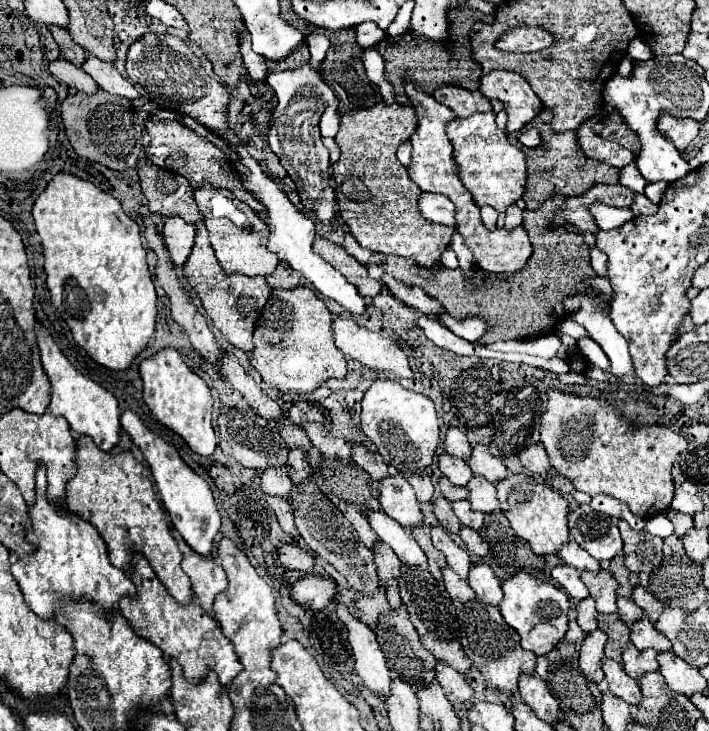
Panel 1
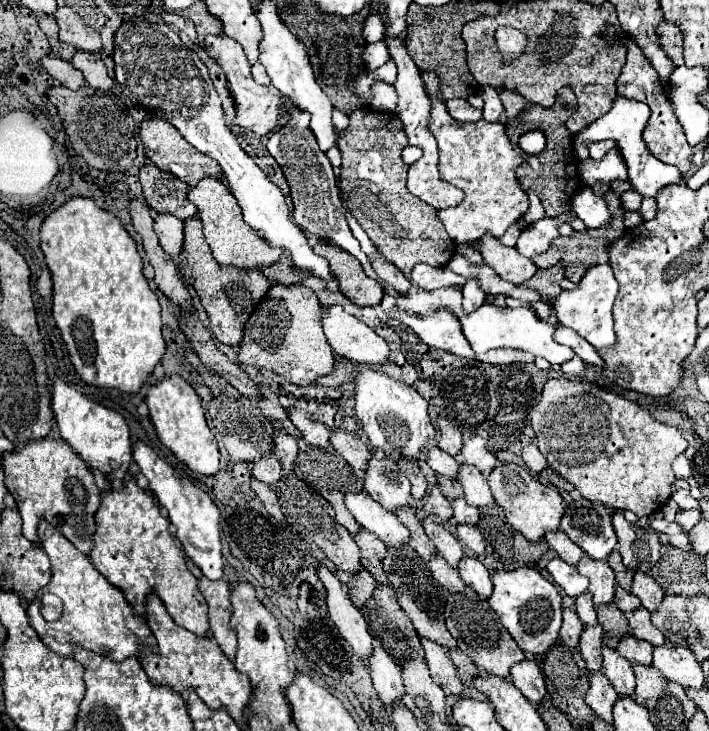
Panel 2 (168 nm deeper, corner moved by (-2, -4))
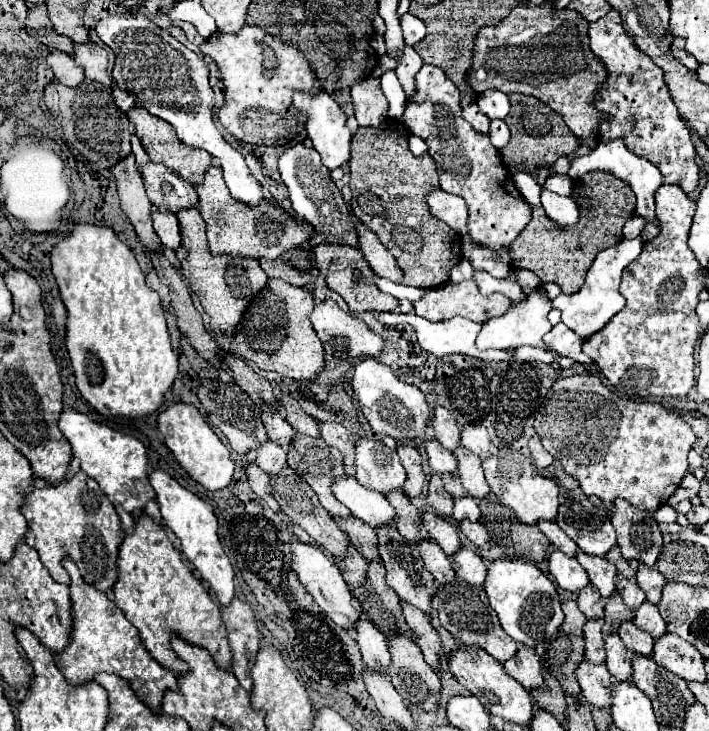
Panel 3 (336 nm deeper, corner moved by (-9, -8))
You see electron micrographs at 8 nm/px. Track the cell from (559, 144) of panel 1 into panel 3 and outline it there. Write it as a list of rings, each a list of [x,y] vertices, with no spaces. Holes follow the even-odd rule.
[[[509,94],[509,102],[511,112],[505,116],[505,124],[511,130],[511,140],[501,150],[501,158],[505,162],[525,164],[527,172],[533,174],[537,166],[551,166],[563,154],[575,152],[579,148],[579,140],[575,138],[575,134],[571,134],[571,130],[563,122],[563,116],[551,110],[547,104],[527,94]]]

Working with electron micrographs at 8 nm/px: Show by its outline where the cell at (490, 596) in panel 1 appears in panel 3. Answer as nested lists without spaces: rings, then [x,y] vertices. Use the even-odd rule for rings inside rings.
[[[461,546],[449,558],[451,558],[453,570],[459,578],[463,578],[465,582],[471,582],[473,586],[483,586],[483,578],[487,576],[487,566],[481,560],[481,556],[477,556],[473,550]]]

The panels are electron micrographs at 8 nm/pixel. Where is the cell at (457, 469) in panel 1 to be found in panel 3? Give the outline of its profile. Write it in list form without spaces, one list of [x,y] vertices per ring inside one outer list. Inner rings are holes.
[[[427,440],[427,442],[425,442],[425,450],[427,450],[429,468],[431,468],[433,472],[439,472],[439,474],[457,472],[453,452],[447,452],[437,440]]]

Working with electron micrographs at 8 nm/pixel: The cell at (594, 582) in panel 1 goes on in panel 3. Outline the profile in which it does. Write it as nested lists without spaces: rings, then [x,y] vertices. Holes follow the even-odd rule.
[[[577,552],[575,558],[587,570],[591,584],[595,584],[599,588],[601,596],[609,598],[615,592],[615,576],[617,576],[615,566],[611,562],[607,562],[605,558],[591,556],[591,554],[585,554],[585,552]]]

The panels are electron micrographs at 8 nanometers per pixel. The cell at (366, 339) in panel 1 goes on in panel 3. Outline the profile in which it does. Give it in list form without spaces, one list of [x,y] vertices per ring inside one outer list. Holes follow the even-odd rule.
[[[335,300],[319,302],[319,304],[313,308],[309,320],[311,320],[313,330],[317,332],[319,340],[323,342],[325,354],[329,354],[329,356],[335,356],[335,358],[341,358],[341,360],[377,358],[379,352],[383,350],[383,338],[377,336],[377,334],[373,334],[373,332],[369,330],[369,326],[367,326],[361,318],[351,316],[349,312],[341,310]]]

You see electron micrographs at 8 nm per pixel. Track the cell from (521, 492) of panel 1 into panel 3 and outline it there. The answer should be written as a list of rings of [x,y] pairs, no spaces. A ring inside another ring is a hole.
[[[507,450],[503,456],[491,454],[487,460],[483,460],[483,470],[485,470],[485,478],[487,478],[487,484],[491,486],[493,494],[505,506],[513,508],[517,512],[519,520],[523,520],[523,524],[533,526],[539,520],[555,520],[557,506],[559,506],[559,502],[557,502],[559,488],[553,480],[539,476],[527,456],[523,456],[517,450]]]

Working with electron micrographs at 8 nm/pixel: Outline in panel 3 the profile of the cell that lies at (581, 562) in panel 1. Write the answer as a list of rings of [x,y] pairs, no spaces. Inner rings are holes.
[[[539,520],[537,526],[539,526],[539,530],[549,538],[549,542],[551,542],[555,548],[563,550],[567,556],[575,556],[575,554],[577,554],[577,544],[575,544],[555,522]]]

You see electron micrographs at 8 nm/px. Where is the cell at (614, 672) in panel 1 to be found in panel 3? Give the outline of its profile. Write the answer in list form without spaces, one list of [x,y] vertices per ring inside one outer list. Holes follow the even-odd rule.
[[[609,634],[605,638],[605,650],[607,650],[605,666],[615,676],[615,680],[631,680],[631,658],[635,652],[625,648],[619,634]]]

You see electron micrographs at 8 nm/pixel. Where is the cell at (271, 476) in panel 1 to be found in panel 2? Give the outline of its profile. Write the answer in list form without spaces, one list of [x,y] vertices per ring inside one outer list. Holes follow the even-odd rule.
[[[270,454],[268,458],[260,458],[256,462],[252,462],[252,476],[268,486],[276,484],[282,478],[282,468],[280,462],[274,458],[274,454]]]

